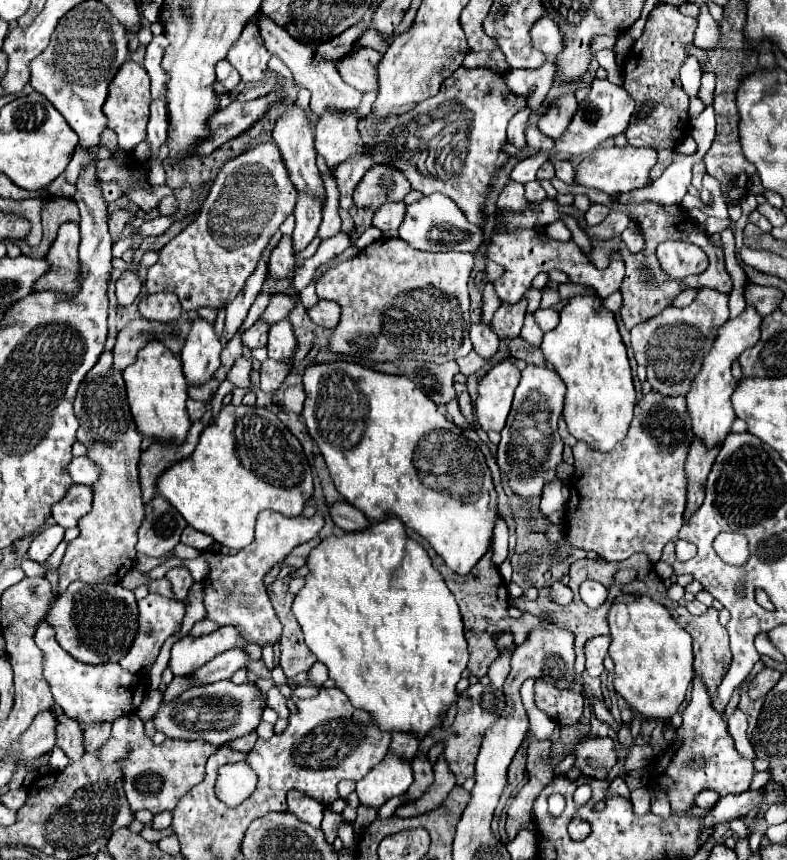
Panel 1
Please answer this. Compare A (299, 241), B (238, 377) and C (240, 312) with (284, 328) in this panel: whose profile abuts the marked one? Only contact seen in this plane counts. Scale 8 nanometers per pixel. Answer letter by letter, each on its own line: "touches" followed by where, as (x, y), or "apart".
A: apart
B: apart
C: apart

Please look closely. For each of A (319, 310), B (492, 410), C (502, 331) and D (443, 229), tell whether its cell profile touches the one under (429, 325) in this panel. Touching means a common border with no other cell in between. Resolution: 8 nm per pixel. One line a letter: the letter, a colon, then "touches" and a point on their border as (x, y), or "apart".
A: touches (338, 306)
B: apart
C: apart
D: touches (432, 251)

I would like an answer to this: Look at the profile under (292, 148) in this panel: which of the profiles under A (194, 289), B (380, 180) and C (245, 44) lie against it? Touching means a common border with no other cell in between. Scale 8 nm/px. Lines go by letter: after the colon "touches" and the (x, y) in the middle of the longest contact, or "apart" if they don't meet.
A: touches (285, 166)
B: apart
C: apart

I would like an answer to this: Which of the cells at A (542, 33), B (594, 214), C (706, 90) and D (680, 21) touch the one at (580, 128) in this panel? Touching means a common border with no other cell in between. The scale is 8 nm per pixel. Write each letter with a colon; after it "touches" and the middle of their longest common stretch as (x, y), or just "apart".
A: apart
B: apart
C: apart
D: touches (634, 105)

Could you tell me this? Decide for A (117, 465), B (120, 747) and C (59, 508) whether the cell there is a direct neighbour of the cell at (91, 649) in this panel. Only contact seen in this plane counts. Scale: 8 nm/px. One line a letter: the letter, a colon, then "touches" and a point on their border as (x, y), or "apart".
A: touches (89, 583)
B: apart
C: apart

